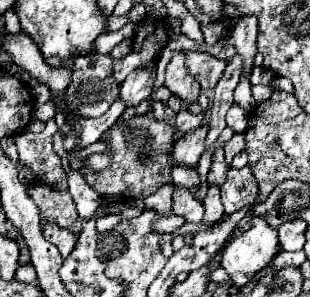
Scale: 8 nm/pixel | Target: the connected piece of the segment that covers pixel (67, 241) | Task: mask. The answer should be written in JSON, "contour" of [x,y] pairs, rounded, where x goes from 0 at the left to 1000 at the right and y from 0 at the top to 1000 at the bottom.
{"contour":[[[158,747],[158,754],[145,761],[139,795],[145,795],[165,822],[177,822],[177,828],[190,835],[190,855],[197,855],[203,869],[216,869],[216,855],[229,855],[229,842],[242,835],[242,815],[248,815],[248,795],[242,795],[242,788],[229,788],[223,774],[184,761],[177,747]]]}

